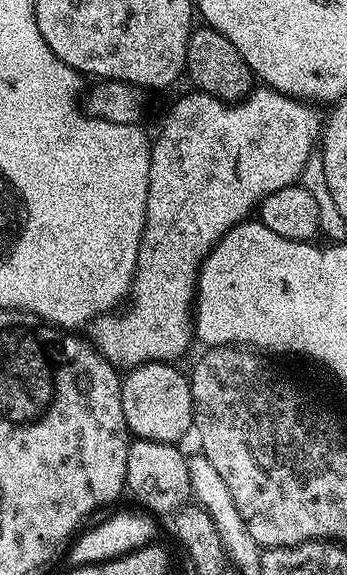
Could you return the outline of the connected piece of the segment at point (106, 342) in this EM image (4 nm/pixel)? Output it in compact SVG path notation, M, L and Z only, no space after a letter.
M267 85L257 86L248 92L242 99L235 101L225 101L207 95L205 91L189 90L189 95L184 95L172 107L172 112L165 119L160 127L160 136L154 139L150 147L148 156L148 200L146 201L146 221L144 230L140 234L140 248L138 249L138 261L136 262L136 276L132 278L132 289L130 292L131 302L136 302L124 316L120 313L109 313L100 315L92 320L90 324L91 342L102 357L106 357L117 369L131 369L140 367L143 363L166 363L176 361L176 358L188 347L188 342L194 339L194 300L196 288L200 278L200 266L204 263L204 258L211 253L218 240L224 236L237 223L245 222L248 215L257 210L261 199L278 189L286 189L293 186L303 176L304 166L314 157L315 149L322 139L322 119L311 111L309 104L303 99L294 99L291 95L284 95L281 91L276 91Z

